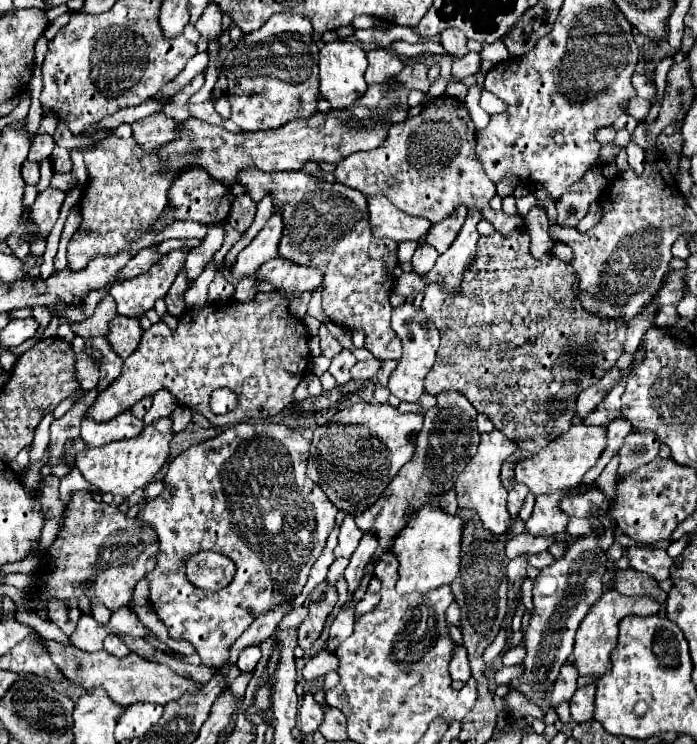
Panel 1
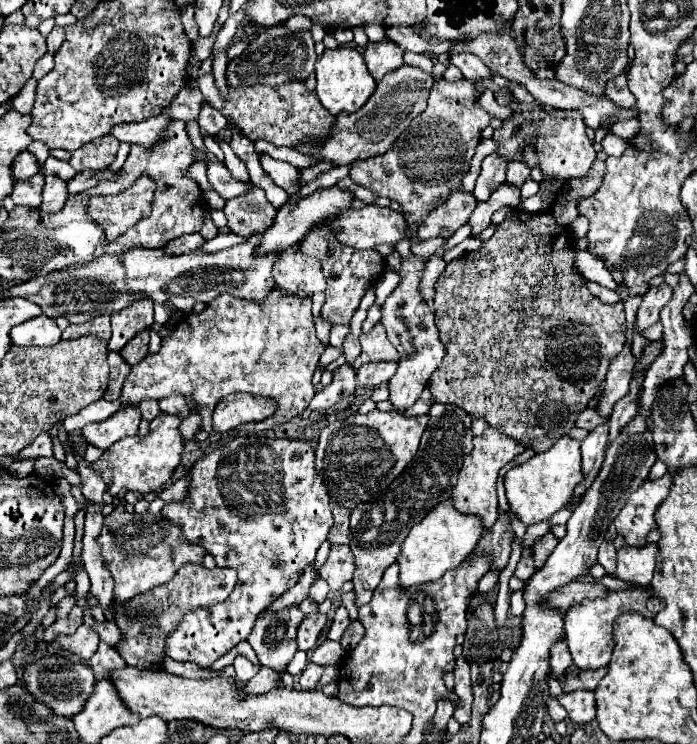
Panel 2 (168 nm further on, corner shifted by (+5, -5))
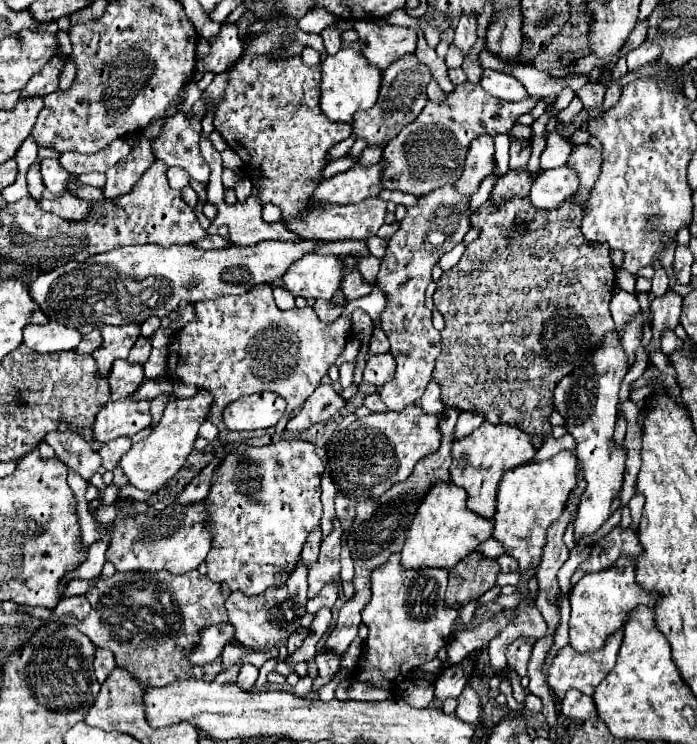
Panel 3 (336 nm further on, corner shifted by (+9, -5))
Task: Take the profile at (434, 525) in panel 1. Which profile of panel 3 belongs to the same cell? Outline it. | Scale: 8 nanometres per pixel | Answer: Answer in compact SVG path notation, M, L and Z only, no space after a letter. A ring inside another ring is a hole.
M437 483L423 499L407 535L401 551L401 565L405 569L423 569L423 567L439 567L451 569L471 551L475 551L483 541L487 541L493 533L493 523L483 519L481 515L471 513L465 507L467 493L453 483Z

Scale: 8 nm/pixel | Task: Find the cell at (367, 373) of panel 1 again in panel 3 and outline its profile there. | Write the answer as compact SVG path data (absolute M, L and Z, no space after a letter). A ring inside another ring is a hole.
M391 353L371 355L363 371L363 381L375 387L381 387L389 379L393 379L393 375L395 375L395 359L391 357Z

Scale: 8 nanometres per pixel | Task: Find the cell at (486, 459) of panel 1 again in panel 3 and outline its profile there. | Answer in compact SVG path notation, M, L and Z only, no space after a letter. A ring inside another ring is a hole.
M483 421L473 435L467 435L463 439L455 439L453 449L455 455L455 467L451 469L451 479L457 487L467 491L467 509L485 517L493 519L495 513L495 495L497 495L497 483L503 477L503 471L513 469L525 461L529 461L535 455L535 447L527 433L519 431L519 427L511 427L507 423L487 423Z

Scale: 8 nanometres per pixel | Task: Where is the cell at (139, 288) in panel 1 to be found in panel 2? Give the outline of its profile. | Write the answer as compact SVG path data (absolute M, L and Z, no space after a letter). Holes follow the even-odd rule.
M139 299L139 301L133 301L127 309L111 315L111 331L113 331L113 337L109 339L109 349L107 351L121 351L127 341L131 341L139 331L147 329L153 325L153 303L149 299Z

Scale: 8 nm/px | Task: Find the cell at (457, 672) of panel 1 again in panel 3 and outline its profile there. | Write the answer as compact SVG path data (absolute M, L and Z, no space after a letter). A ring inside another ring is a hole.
M471 683L465 685L463 693L459 695L459 705L455 709L455 715L457 719L465 721L465 723L475 723L479 719L479 711L481 711L481 701L479 701L479 695L477 691L471 687Z

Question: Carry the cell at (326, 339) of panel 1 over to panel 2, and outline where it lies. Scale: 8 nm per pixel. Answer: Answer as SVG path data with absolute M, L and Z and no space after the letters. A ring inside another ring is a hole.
M317 317L315 319L315 327L317 327L317 337L327 345L329 343L329 331L331 331L333 323L327 321L327 319L323 319L323 317Z

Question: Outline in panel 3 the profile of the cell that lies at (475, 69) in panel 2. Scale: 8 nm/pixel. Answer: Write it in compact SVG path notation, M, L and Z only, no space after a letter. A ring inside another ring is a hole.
M485 69L483 75L481 75L481 81L479 85L499 97L499 99L505 99L505 101L521 101L522 99L527 99L527 91L525 87L511 75L503 73L503 71L493 71L493 69Z

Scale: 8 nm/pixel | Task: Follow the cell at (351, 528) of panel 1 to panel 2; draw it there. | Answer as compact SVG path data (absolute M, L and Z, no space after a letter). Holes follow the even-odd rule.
M339 545L331 549L319 573L321 573L321 579L325 579L333 591L339 591L343 583L353 579L353 569L355 569L355 559L351 555L351 549L347 545Z

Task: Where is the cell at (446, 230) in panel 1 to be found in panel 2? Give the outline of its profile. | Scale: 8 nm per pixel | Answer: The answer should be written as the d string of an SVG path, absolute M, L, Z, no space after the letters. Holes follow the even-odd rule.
M453 191L443 205L439 205L437 209L431 211L431 215L427 215L427 219L423 221L423 225L417 231L417 239L425 241L431 237L437 237L441 233L441 229L449 229L455 233L471 217L475 203L477 203L477 199L473 193Z

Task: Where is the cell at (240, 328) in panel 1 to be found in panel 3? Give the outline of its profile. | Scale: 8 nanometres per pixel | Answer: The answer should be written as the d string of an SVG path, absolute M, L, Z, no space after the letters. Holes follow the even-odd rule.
M259 285L241 297L219 297L215 301L197 303L197 321L187 323L181 331L177 331L175 339L172 339L172 344L169 345L167 377L175 377L185 385L207 389L213 395L209 421L219 427L219 441L227 441L229 431L225 431L221 421L221 413L227 403L243 395L273 391L277 395L283 395L283 399L287 401L287 411L283 419L287 423L287 417L299 405L303 405L303 401L321 385L321 377L327 373L329 365L335 363L349 335L351 321L339 317L333 325L325 325L319 321L313 307L293 307L283 311L273 301L271 285Z

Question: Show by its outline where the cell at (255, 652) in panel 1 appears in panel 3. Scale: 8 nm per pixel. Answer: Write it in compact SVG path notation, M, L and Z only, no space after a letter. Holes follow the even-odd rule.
M245 663L241 665L241 671L239 671L239 677L237 677L237 683L239 687L243 687L243 691L251 691L255 687L255 681L257 681L257 675L259 675L259 669L251 663Z

